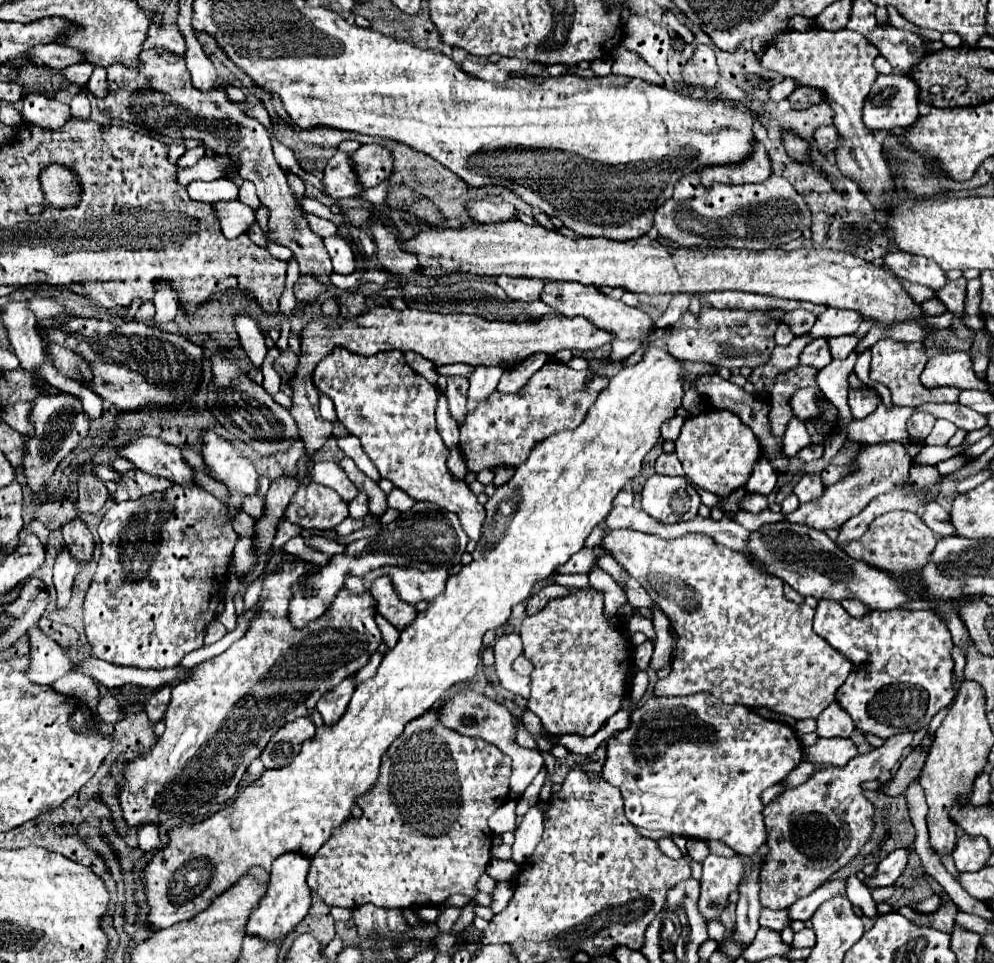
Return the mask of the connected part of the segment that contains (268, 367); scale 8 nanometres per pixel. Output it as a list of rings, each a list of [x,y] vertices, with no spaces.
[[[274,346],[268,350],[268,353],[262,363],[262,373],[264,373],[264,389],[268,389],[270,393],[278,393],[278,389],[280,389],[280,383],[282,383],[282,379],[280,379],[280,375],[274,371],[274,362],[275,359],[278,358],[281,354],[281,351],[278,347]]]

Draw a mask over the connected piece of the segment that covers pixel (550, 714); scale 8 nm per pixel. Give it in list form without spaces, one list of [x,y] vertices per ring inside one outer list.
[[[586,587],[574,589],[570,595],[552,599],[538,615],[526,617],[520,627],[520,637],[524,643],[524,655],[532,661],[532,693],[528,699],[528,709],[534,711],[548,733],[564,735],[564,733],[578,733],[578,735],[594,735],[608,717],[612,717],[618,709],[622,699],[630,691],[630,673],[634,671],[634,649],[622,629],[622,623],[608,623],[602,613],[602,593]]]

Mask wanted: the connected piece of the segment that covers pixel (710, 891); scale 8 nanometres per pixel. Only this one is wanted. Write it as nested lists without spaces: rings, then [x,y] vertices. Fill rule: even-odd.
[[[708,855],[704,859],[704,871],[700,879],[700,915],[710,921],[718,919],[720,913],[728,907],[728,897],[736,891],[736,885],[742,879],[742,861],[738,855],[726,859],[718,855]]]

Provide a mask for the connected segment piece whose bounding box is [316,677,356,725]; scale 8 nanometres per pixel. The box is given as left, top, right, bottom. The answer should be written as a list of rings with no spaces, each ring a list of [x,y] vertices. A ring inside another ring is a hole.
[[[346,677],[336,689],[332,689],[332,691],[324,693],[324,697],[320,697],[316,709],[320,711],[326,725],[332,725],[340,719],[340,715],[344,713],[354,689],[356,689],[354,677]]]

